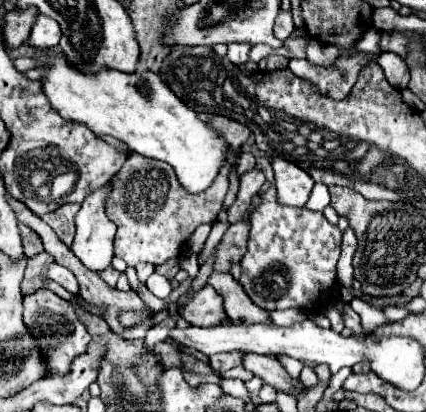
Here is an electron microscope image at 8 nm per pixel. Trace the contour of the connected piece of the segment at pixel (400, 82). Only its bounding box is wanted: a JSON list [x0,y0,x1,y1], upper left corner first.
[378,53,410,89]

